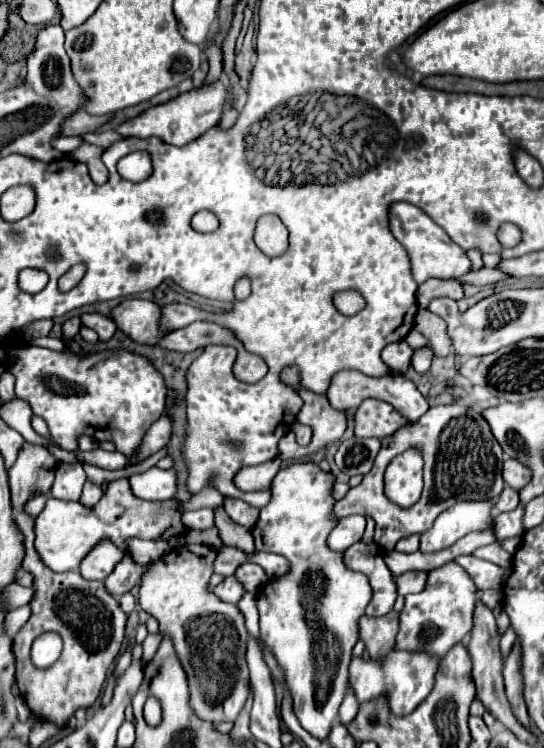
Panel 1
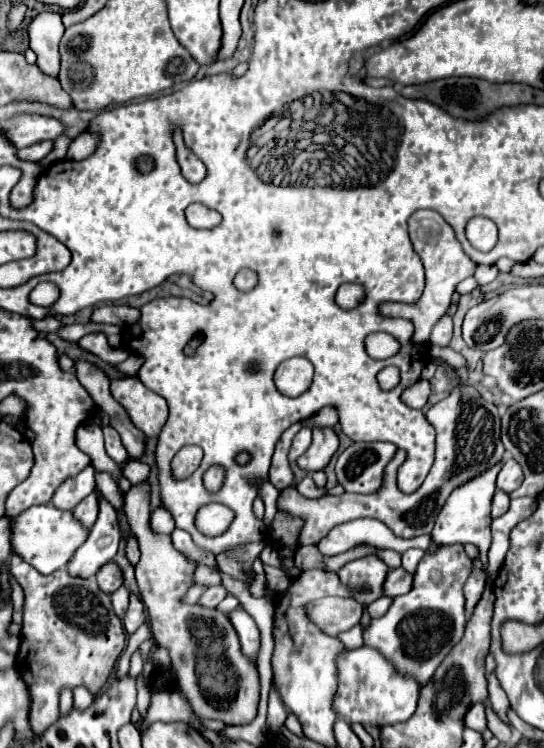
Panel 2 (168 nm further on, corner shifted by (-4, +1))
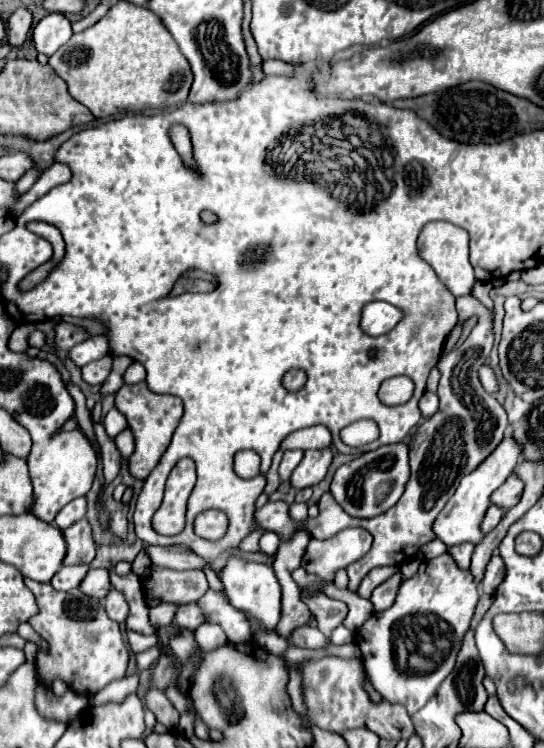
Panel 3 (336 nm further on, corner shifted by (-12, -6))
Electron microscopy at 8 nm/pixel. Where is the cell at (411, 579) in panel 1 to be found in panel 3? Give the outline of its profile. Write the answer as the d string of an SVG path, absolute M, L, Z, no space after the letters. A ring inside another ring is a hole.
M396 572L394 576L390 576L386 582L382 582L374 592L372 592L372 598L370 602L374 604L374 610L376 612L382 612L386 608L390 608L396 600L396 590L400 588L402 584L402 574Z

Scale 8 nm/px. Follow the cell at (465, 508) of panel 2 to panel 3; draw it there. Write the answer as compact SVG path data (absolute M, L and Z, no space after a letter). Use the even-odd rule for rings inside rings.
M506 436L502 440L502 444L496 448L496 452L492 452L492 456L488 456L484 460L484 464L480 464L474 472L464 476L456 494L448 500L448 504L444 506L444 510L440 512L440 516L434 522L434 534L446 546L458 546L458 544L464 544L464 542L480 544L480 540L484 540L486 534L482 532L480 524L484 520L484 512L490 506L490 496L512 474L512 468L516 468L518 458L520 458L520 446L510 436Z

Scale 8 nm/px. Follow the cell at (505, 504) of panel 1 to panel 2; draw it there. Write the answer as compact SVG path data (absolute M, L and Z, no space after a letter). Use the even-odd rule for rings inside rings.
M496 491L492 497L492 513L490 515L492 517L504 515L508 511L508 501L510 501L510 497L504 491Z

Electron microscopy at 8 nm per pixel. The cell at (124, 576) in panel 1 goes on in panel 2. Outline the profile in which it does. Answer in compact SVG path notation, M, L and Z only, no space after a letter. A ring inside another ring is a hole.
M114 561L102 565L96 573L96 581L98 581L98 587L104 591L104 593L114 593L122 583L122 571L118 569L118 565Z

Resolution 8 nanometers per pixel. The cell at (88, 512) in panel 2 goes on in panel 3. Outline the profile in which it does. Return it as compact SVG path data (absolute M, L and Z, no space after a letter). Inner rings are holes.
M84 518L70 528L64 530L64 538L68 542L68 554L64 558L64 564L76 564L76 562L92 562L96 556L96 542L92 538L92 526Z

